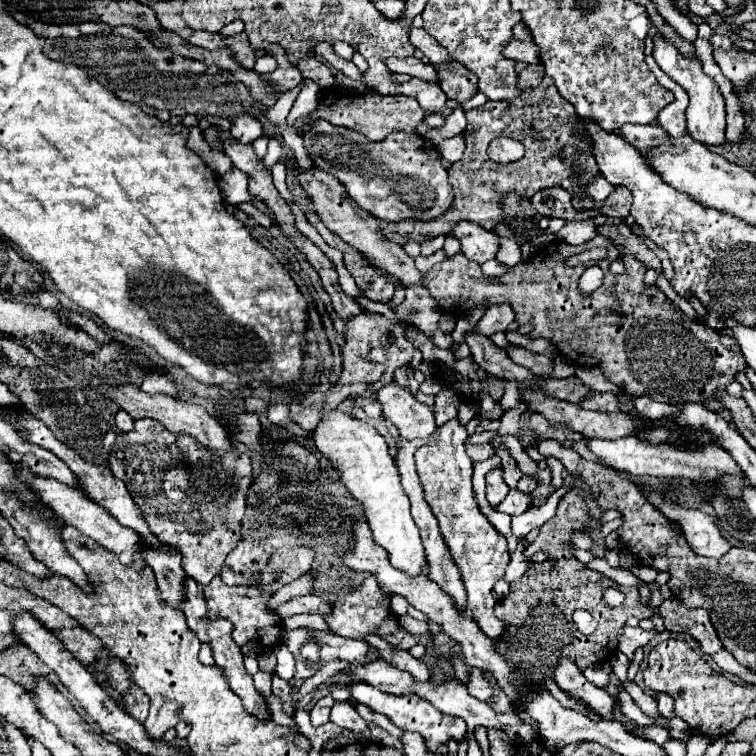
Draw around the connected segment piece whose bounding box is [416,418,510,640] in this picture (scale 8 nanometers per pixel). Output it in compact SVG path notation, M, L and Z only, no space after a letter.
M452 418L436 430L436 436L438 440L434 444L426 444L416 450L416 468L424 496L434 516L438 518L444 542L448 544L454 562L462 572L462 582L468 594L466 608L472 612L482 632L486 632L486 636L492 640L498 640L502 636L502 622L494 616L494 604L498 600L494 584L504 576L504 570L510 564L506 538L488 522L488 518L480 512L478 502L474 500L472 460L464 448L464 440L468 436L466 426L458 418Z

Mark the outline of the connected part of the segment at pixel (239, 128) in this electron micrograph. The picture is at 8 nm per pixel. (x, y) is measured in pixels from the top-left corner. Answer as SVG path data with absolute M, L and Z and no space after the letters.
M250 114L232 118L232 136L238 138L242 144L252 144L256 138L260 138L262 132L264 132L262 124Z

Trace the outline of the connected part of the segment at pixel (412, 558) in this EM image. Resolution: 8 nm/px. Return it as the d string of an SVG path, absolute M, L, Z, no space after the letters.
M326 410L318 428L314 430L314 442L316 448L332 462L332 466L340 470L340 478L350 494L364 506L372 536L390 554L392 566L402 568L408 574L428 570L418 526L410 514L408 496L402 490L400 474L388 452L386 440L378 434L378 430L372 424L356 420L340 410Z

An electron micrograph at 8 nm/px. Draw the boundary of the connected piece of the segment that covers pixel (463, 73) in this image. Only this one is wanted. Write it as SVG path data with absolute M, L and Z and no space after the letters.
M454 62L452 66L436 68L436 70L440 76L440 88L446 92L448 98L458 100L458 102L466 102L468 98L472 98L476 94L476 86L474 86L476 78L462 64Z

